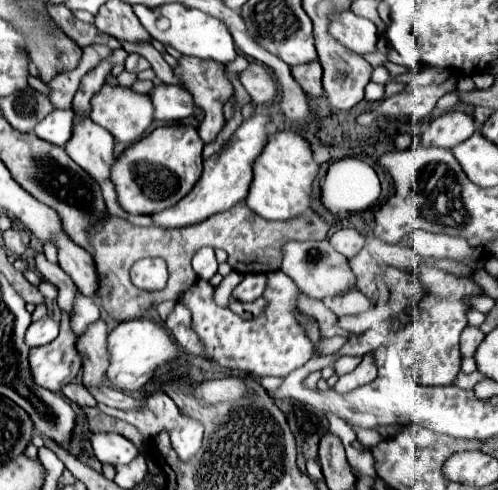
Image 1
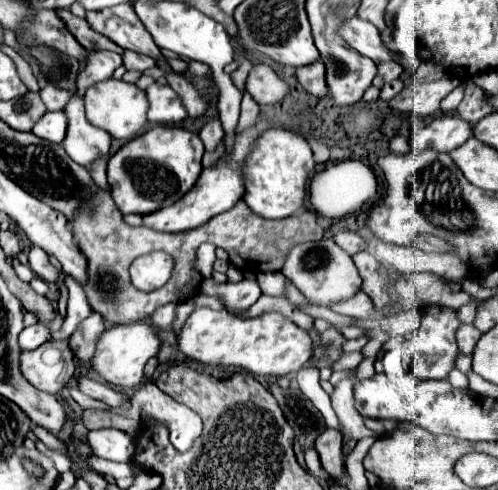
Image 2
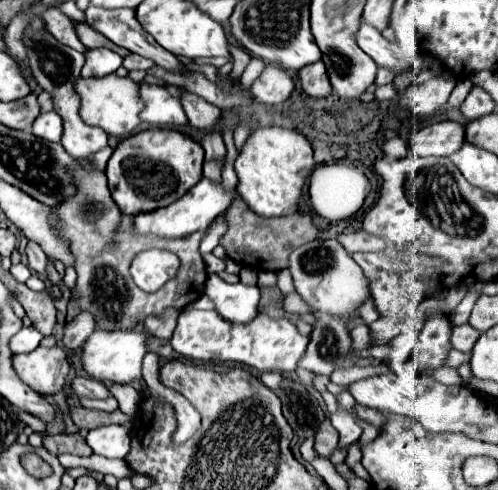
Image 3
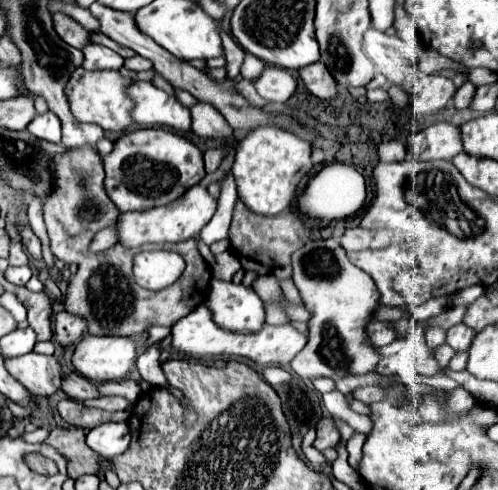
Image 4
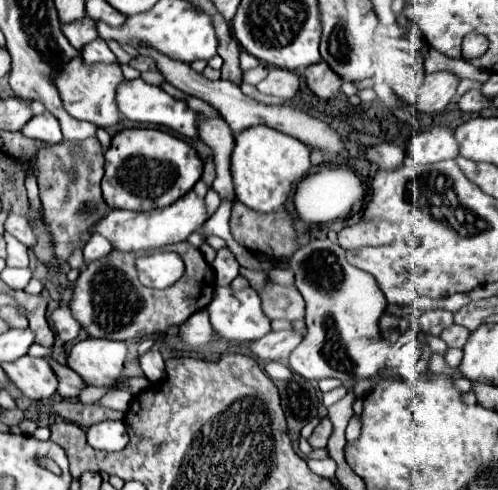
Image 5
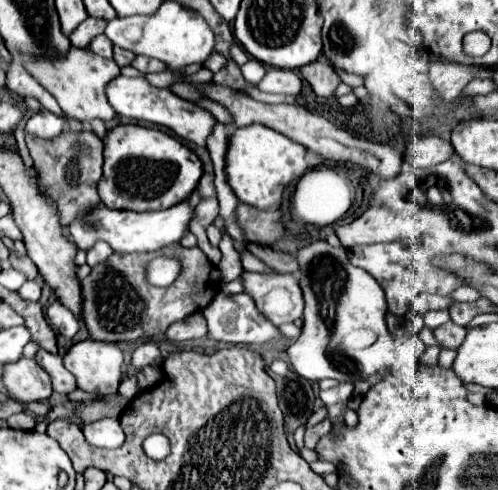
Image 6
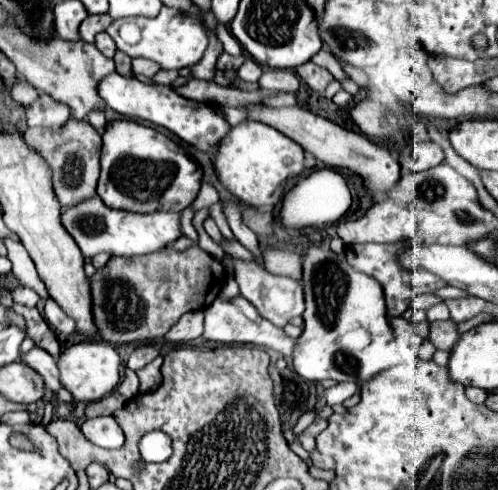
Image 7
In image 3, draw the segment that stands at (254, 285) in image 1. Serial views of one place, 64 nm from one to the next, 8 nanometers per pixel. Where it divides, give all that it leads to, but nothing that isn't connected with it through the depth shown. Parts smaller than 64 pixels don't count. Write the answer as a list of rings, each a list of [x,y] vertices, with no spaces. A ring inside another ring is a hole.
[[[208,274],[204,294],[210,296],[210,300],[216,304],[220,316],[228,318],[230,322],[246,324],[248,320],[254,320],[254,316],[258,314],[256,312],[256,306],[260,302],[258,286],[246,286],[242,282],[228,284],[220,280],[216,274]]]

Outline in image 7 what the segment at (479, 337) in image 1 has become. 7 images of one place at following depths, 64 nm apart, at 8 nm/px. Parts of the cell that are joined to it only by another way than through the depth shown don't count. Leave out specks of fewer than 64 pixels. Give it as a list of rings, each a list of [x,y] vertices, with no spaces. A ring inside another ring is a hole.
[[[452,320],[430,324],[430,342],[436,348],[452,352],[452,348],[458,344],[458,340],[460,340],[460,332],[458,332],[458,326]]]

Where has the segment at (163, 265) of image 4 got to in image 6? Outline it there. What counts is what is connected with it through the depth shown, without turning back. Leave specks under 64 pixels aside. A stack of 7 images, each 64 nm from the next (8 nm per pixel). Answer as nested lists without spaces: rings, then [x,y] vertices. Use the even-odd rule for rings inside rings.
[[[158,256],[146,264],[146,280],[148,284],[158,287],[170,286],[180,274],[180,262],[168,256]]]

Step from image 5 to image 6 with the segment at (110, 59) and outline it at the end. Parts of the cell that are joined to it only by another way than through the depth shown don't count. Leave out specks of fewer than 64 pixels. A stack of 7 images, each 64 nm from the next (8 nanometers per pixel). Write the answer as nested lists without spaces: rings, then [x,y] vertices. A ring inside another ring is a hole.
[[[104,34],[96,36],[96,38],[90,42],[88,50],[94,52],[94,54],[98,54],[98,56],[102,56],[102,58],[112,58],[112,42],[110,42]]]

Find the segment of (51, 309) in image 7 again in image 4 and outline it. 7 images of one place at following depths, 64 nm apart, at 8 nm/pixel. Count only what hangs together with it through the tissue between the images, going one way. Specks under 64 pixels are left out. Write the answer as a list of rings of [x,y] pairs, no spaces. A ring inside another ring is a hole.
[[[70,312],[56,314],[56,340],[60,346],[76,344],[88,332],[88,322],[82,316]]]

